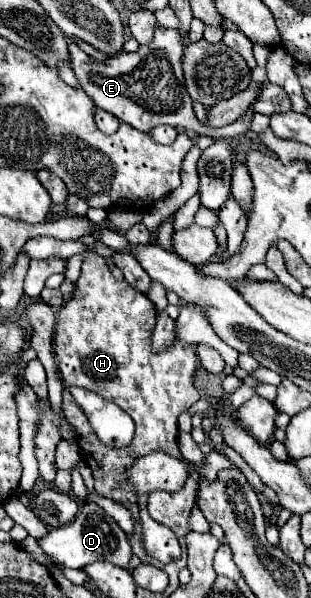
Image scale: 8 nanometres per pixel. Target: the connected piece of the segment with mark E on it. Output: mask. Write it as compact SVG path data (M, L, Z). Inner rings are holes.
M157 24L151 44L141 46L133 54L121 52L115 58L107 58L105 62L95 62L75 42L69 42L69 52L71 68L79 80L79 86L95 102L97 108L111 112L121 122L141 132L149 132L153 126L159 124L169 124L185 132L197 132L201 136L211 132L211 128L205 128L197 120L185 88L185 78L181 70L183 36L179 30L163 28Z

